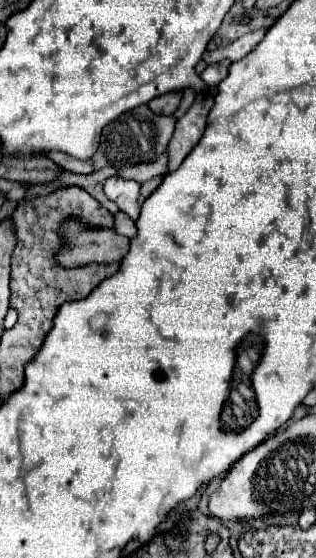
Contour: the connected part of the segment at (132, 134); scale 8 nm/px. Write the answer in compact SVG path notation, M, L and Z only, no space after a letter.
M142 104L142 106L122 114L120 118L116 118L114 122L110 122L104 128L100 148L90 160L76 160L76 158L72 158L68 154L62 154L62 152L50 152L50 158L56 164L60 164L64 170L68 170L68 172L82 172L82 174L90 174L92 170L100 170L104 166L126 168L126 166L142 164L142 162L150 162L156 156L166 152L168 142L170 142L170 138L174 134L174 124L176 124L174 116L154 114L146 104Z

